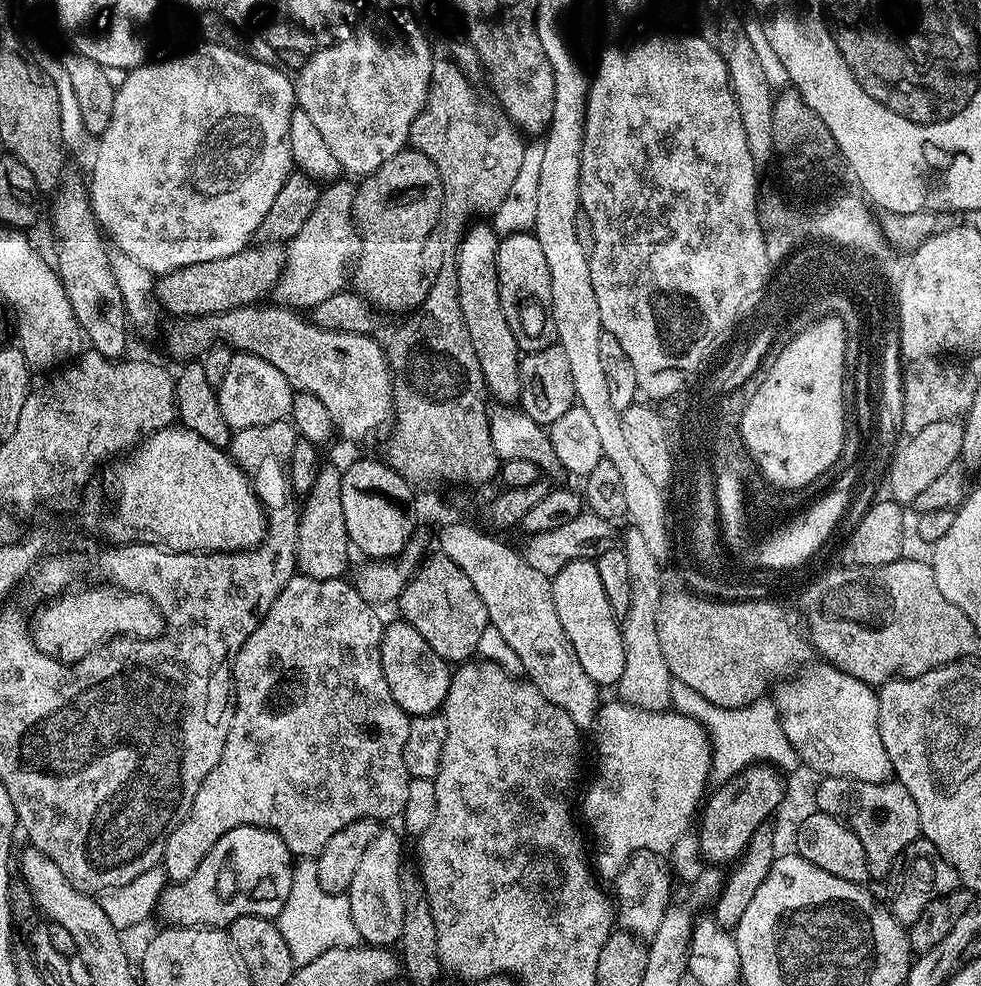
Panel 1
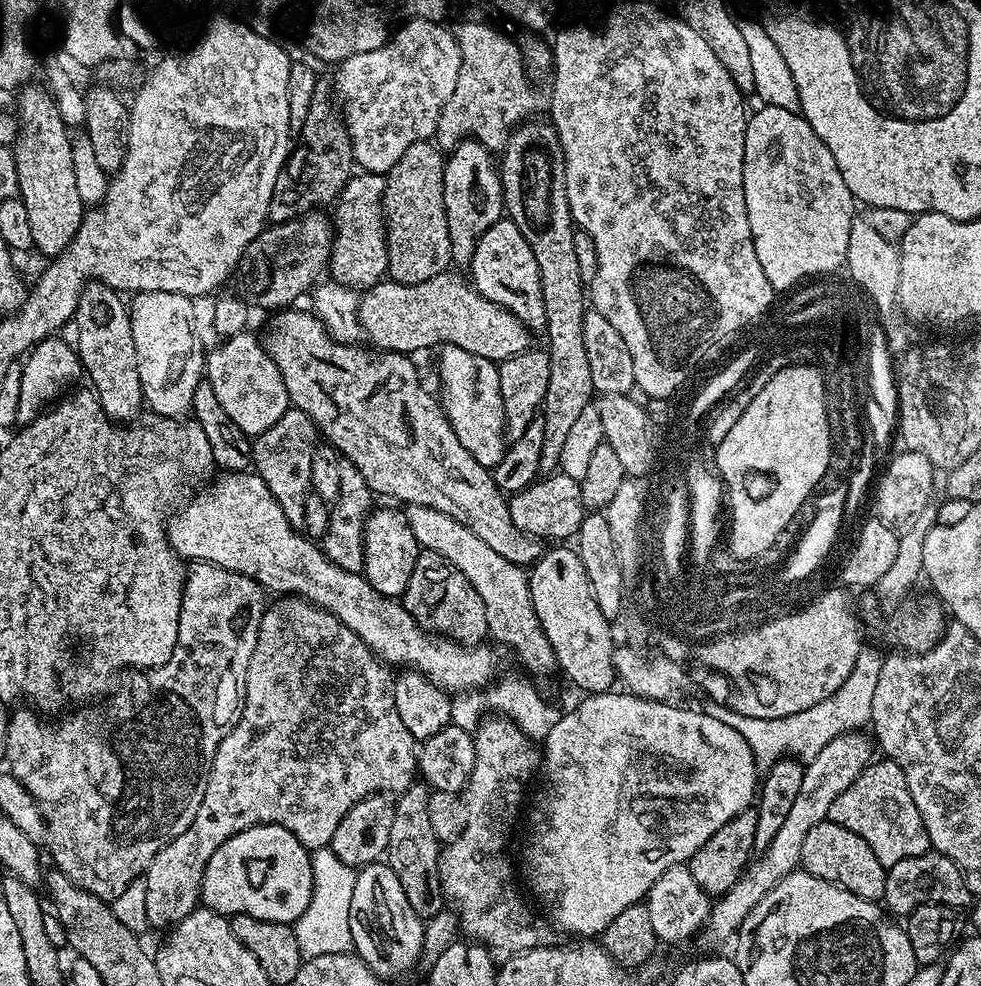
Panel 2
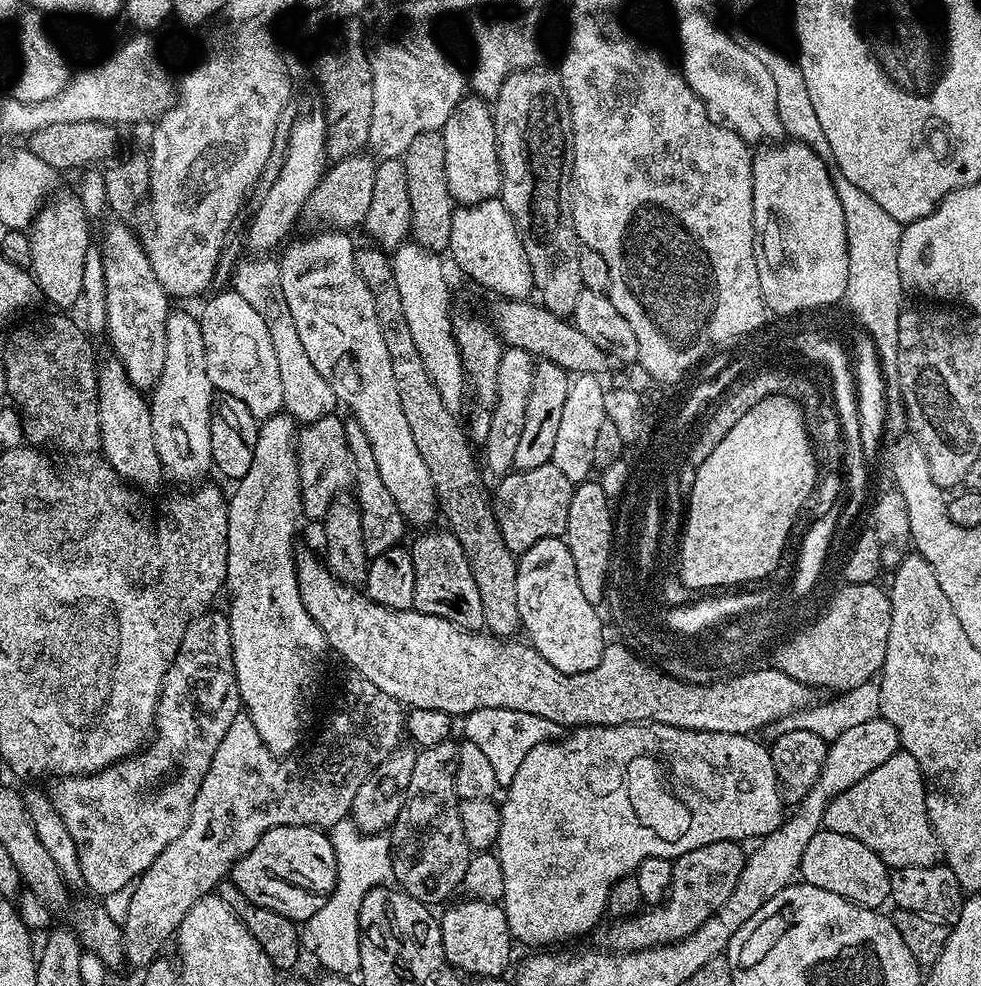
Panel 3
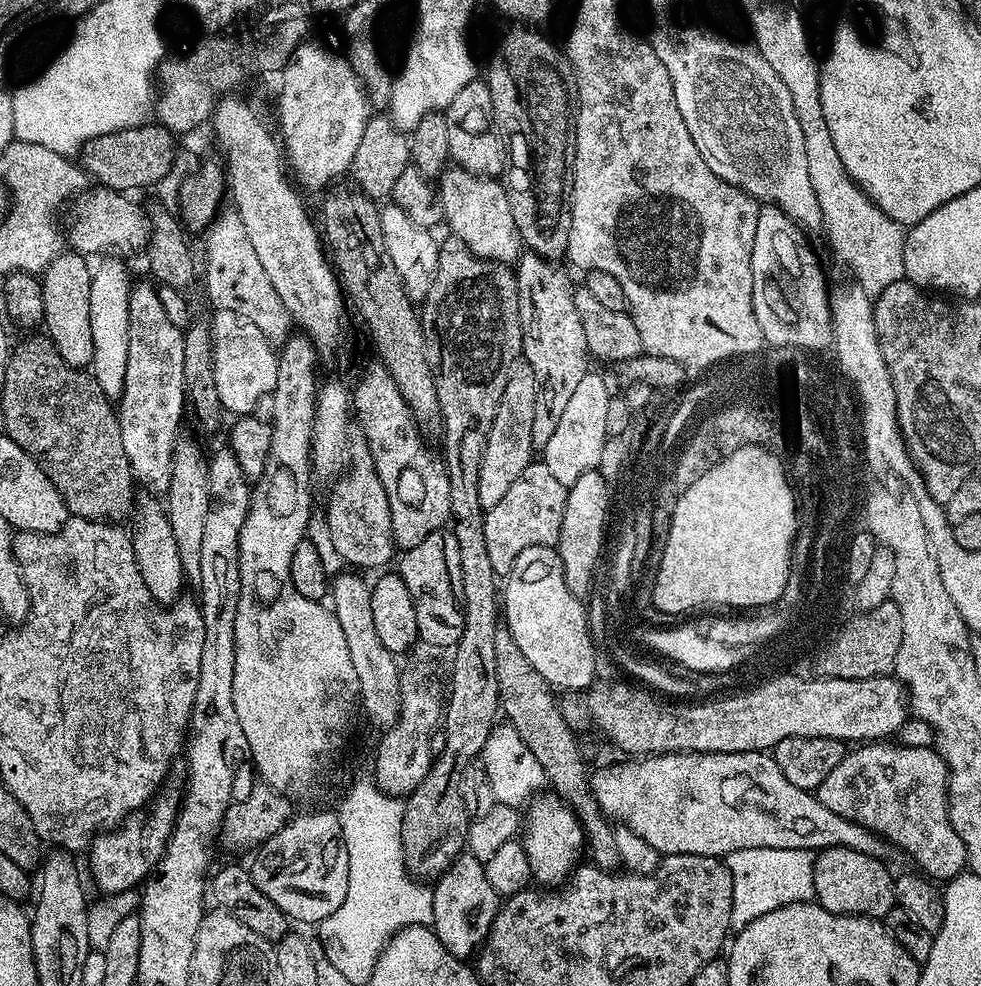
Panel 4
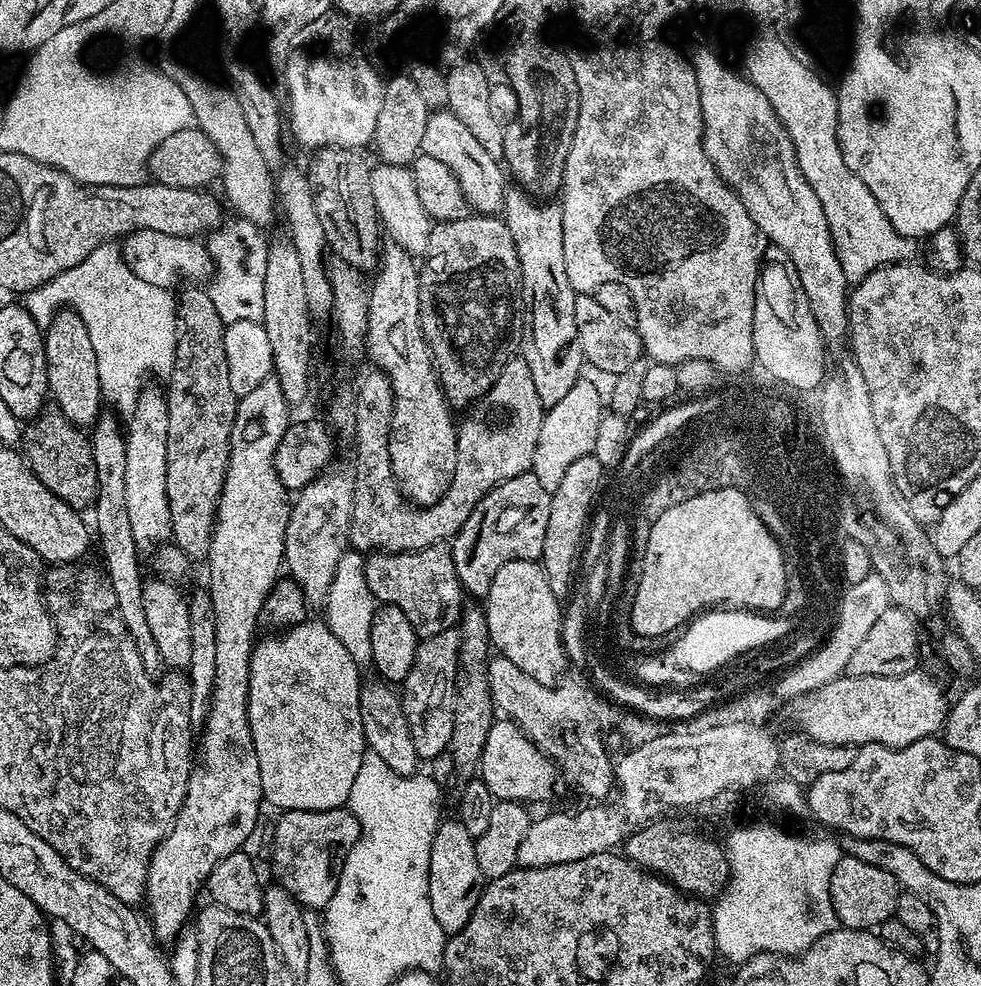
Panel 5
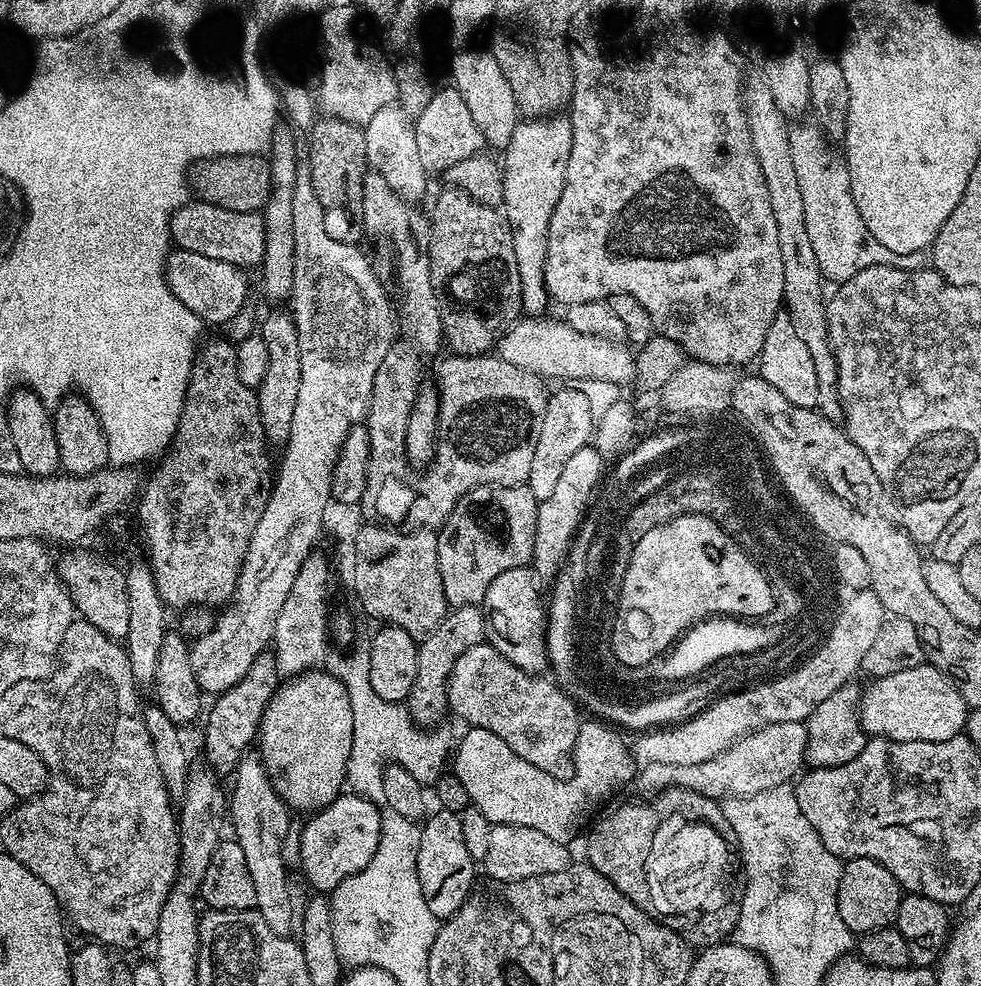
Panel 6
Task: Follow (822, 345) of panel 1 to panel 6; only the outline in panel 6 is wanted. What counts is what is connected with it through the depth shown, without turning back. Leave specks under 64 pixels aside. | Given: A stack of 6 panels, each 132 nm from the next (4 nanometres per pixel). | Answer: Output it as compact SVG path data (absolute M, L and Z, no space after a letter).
M708 515L678 516L664 525L654 526L654 530L647 531L640 544L634 547L633 556L629 562L628 581L621 584L620 629L616 632L614 650L621 652L627 660L632 660L632 664L636 664L636 660L648 660L648 656L652 656L652 652L660 652L660 648L671 649L676 632L680 632L680 628L683 628L684 624L688 624L688 620L692 620L696 616L704 616L704 612L716 612L716 608L720 608L720 612L764 612L764 608L768 608L768 604L772 604L772 600L768 600L768 584L764 584L764 576L760 576L760 572L756 572L756 568L752 568L752 564L748 564L748 552L721 527L719 521Z

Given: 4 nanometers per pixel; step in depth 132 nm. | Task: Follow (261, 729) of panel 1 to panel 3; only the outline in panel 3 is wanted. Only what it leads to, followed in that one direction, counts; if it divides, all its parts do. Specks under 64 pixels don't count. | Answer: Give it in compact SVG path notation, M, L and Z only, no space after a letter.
M352 674L349 677L349 680L344 684L344 689L340 692L340 705L337 706L336 713L328 720L328 729L324 732L324 744L318 745L316 752L308 752L305 756L297 755L295 758L278 757L267 748L262 742L262 738L258 738L258 730L254 730L254 722L250 722L248 715L238 715L234 718L234 722L230 722L230 730L226 730L226 734L222 734L222 742L218 742L218 750L214 750L210 770L206 770L206 778L202 778L202 786L198 786L194 806L190 810L190 822L186 822L186 830L182 830L182 834L178 838L174 838L174 842L170 842L170 846L166 846L166 850L162 850L162 854L158 854L158 858L154 858L154 862L150 862L148 869L140 875L139 880L135 881L132 888L130 910L126 910L126 918L122 925L124 959L129 965L132 963L137 970L143 970L157 959L163 953L160 951L163 950L164 943L167 940L169 943L170 938L175 937L182 918L186 918L186 910L190 910L190 906L194 906L194 902L209 895L229 875L232 865L237 864L246 854L250 854L250 850L254 850L254 846L262 838L262 834L282 826L306 826L307 828L331 830L335 824L342 822L351 813L354 794L358 794L358 786L362 786L362 782L366 782L366 778L370 778L373 770L382 762L386 762L386 758L390 758L392 752L401 747L402 737L406 732L406 712L398 701L390 698L390 694L382 694L382 690L378 690L378 686L374 686L374 682L370 682L365 676Z

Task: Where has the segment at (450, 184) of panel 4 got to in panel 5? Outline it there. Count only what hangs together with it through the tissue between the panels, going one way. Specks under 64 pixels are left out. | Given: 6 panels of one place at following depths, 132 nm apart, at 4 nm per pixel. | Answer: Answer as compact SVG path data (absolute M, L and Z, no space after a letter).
M447 110L433 111L426 122L426 131L422 133L420 151L423 155L438 158L438 162L450 166L454 178L458 178L462 186L464 196L468 199L469 209L473 213L496 214L503 209L506 191L505 169L501 161L489 154L479 144L478 138L474 138L474 134L470 134L470 130L463 125L462 118L458 118L453 112Z

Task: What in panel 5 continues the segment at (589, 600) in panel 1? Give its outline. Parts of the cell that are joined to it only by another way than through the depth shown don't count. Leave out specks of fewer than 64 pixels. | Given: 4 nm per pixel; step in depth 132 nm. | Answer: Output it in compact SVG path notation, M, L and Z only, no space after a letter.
M537 561L506 562L506 566L502 566L498 574L494 574L494 582L490 582L490 590L482 607L486 614L491 647L499 655L514 662L514 666L518 666L522 674L530 674L534 682L553 685L569 671L569 659L563 644L562 600L554 594L554 590L550 590L550 582L546 582L544 569Z

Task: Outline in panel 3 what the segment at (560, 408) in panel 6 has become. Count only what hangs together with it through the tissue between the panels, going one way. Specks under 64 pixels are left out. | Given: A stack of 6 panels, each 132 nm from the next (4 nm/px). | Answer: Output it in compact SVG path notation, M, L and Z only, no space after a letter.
M580 374L569 383L568 393L566 394L566 406L562 406L562 419L558 426L558 435L554 441L554 454L552 462L554 466L558 466L558 470L562 470L562 474L566 474L566 478L573 486L589 479L593 475L594 469L594 446L598 439L598 430L602 426L602 422L606 419L604 415L604 393L605 385L600 385L602 382L600 376L589 376Z

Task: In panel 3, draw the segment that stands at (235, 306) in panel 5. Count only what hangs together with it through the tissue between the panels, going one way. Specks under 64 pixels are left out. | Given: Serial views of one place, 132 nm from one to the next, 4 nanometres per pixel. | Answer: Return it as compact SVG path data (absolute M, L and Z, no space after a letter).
M270 256L250 259L252 260L243 261L235 269L232 286L267 324L278 361L278 372L281 375L283 409L289 416L295 417L297 423L303 425L312 424L318 418L333 415L339 407L339 400L322 374L311 365L310 358L303 349L298 330L295 329L294 318L291 317L290 306L287 305L286 296L282 293L279 263Z

